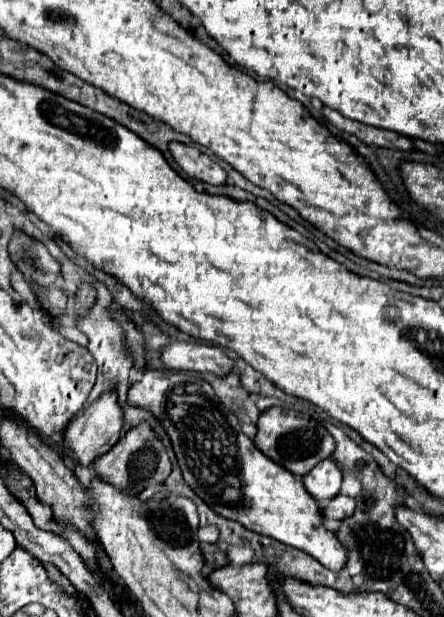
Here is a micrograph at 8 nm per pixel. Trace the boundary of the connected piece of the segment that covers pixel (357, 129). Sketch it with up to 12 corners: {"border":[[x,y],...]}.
{"border":[[321,107],[331,125],[367,145],[413,149],[407,137]]}

